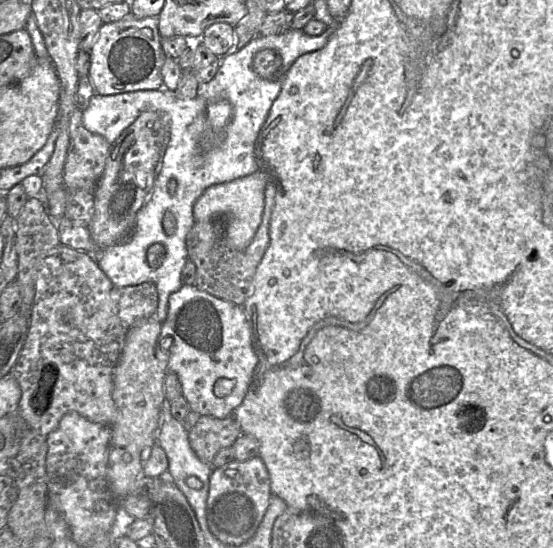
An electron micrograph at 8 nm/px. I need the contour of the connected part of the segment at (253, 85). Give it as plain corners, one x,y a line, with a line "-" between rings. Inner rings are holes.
290,28
278,35
257,34
243,48
222,57
214,78
200,84
197,96
192,99
182,99
174,91
165,88
105,96
95,93
82,111
85,128
103,136
110,144
142,112
161,113
169,144
151,194
138,211
130,235
95,253
97,263
116,286
155,285
159,301
154,317
161,323
167,318
170,294
183,285
181,272
188,259
186,237
195,223
194,203
208,187
250,175
259,169
255,156
256,142
272,104
281,92
285,74
301,55
325,47
333,30
328,28
319,36
307,35
303,29
-
263,49
273,49
282,57
279,78
276,80
261,79
252,67
255,54
-
222,99
231,103
233,117
224,130
221,142
212,144
205,135
206,109
211,102

